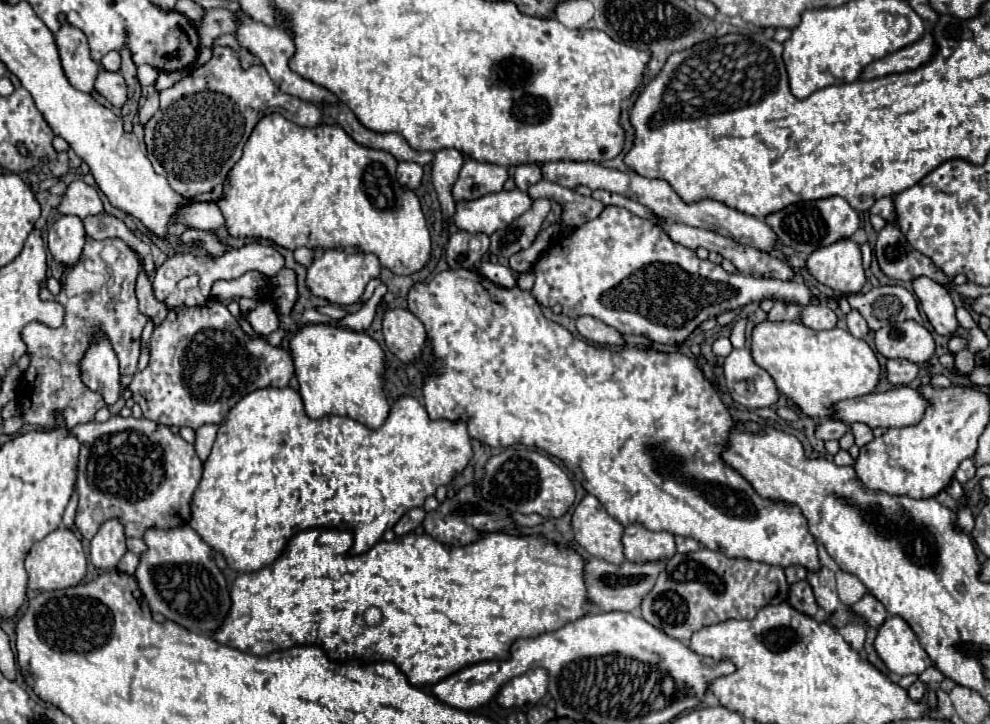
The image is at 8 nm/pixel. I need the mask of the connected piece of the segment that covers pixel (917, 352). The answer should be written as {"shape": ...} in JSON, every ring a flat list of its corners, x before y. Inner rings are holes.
{"shape":[[914,320,888,324,874,332,874,344,886,358,906,358,924,364,934,354,932,334]]}

